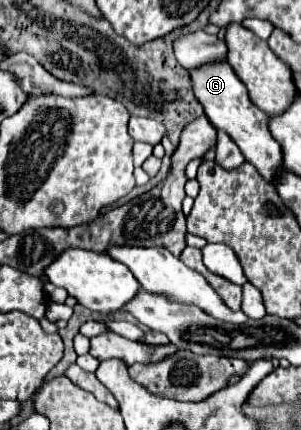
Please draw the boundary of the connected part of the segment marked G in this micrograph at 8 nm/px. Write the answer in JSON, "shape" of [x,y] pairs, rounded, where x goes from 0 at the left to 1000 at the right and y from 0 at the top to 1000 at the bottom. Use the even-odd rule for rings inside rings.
{"shape":[[[714,142],[714,147],[694,147],[694,151],[654,156],[654,160],[628,160],[628,174],[635,174],[648,230],[674,244],[681,267],[701,281],[701,291],[714,300],[754,305],[761,319],[787,333],[787,342],[814,360],[814,370],[841,388],[854,388],[854,398],[887,421],[900,421],[900,412],[914,407],[914,393],[927,393],[927,384],[934,384],[934,342],[894,309],[887,267],[854,244],[834,240],[821,207],[787,184],[767,151],[748,147],[748,142]]]}

